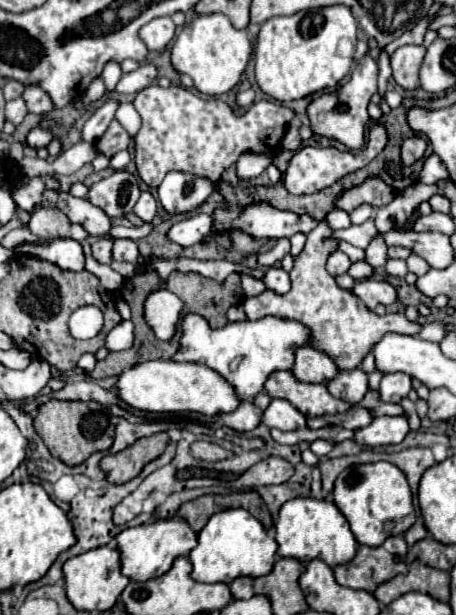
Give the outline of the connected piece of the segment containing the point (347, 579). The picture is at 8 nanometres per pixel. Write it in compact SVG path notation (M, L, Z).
M390 536L378 547L359 545L356 556L348 564L333 569L335 579L341 586L374 592L382 582L408 572L404 562L394 560L394 556L407 552L403 536Z

